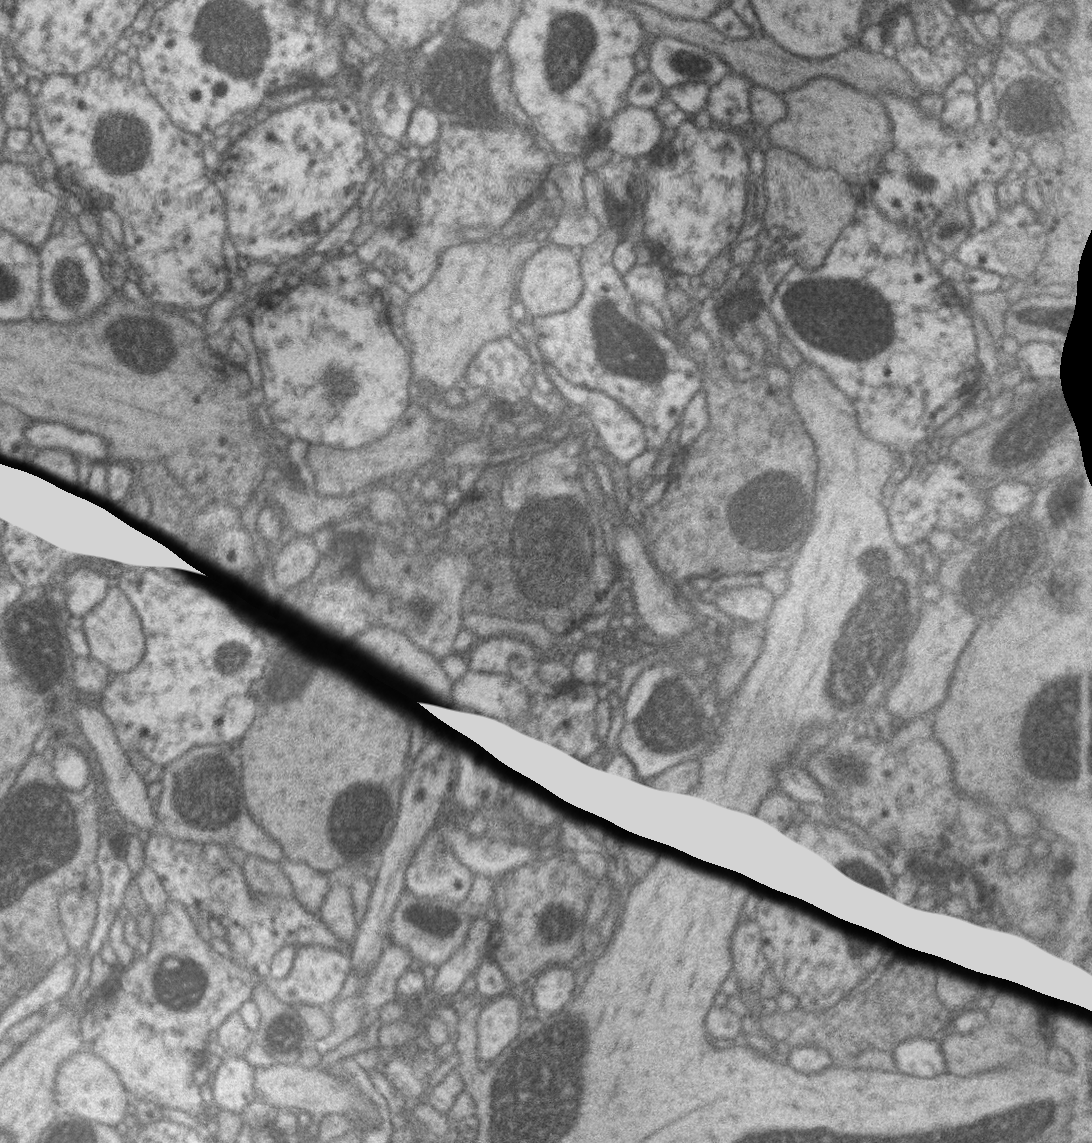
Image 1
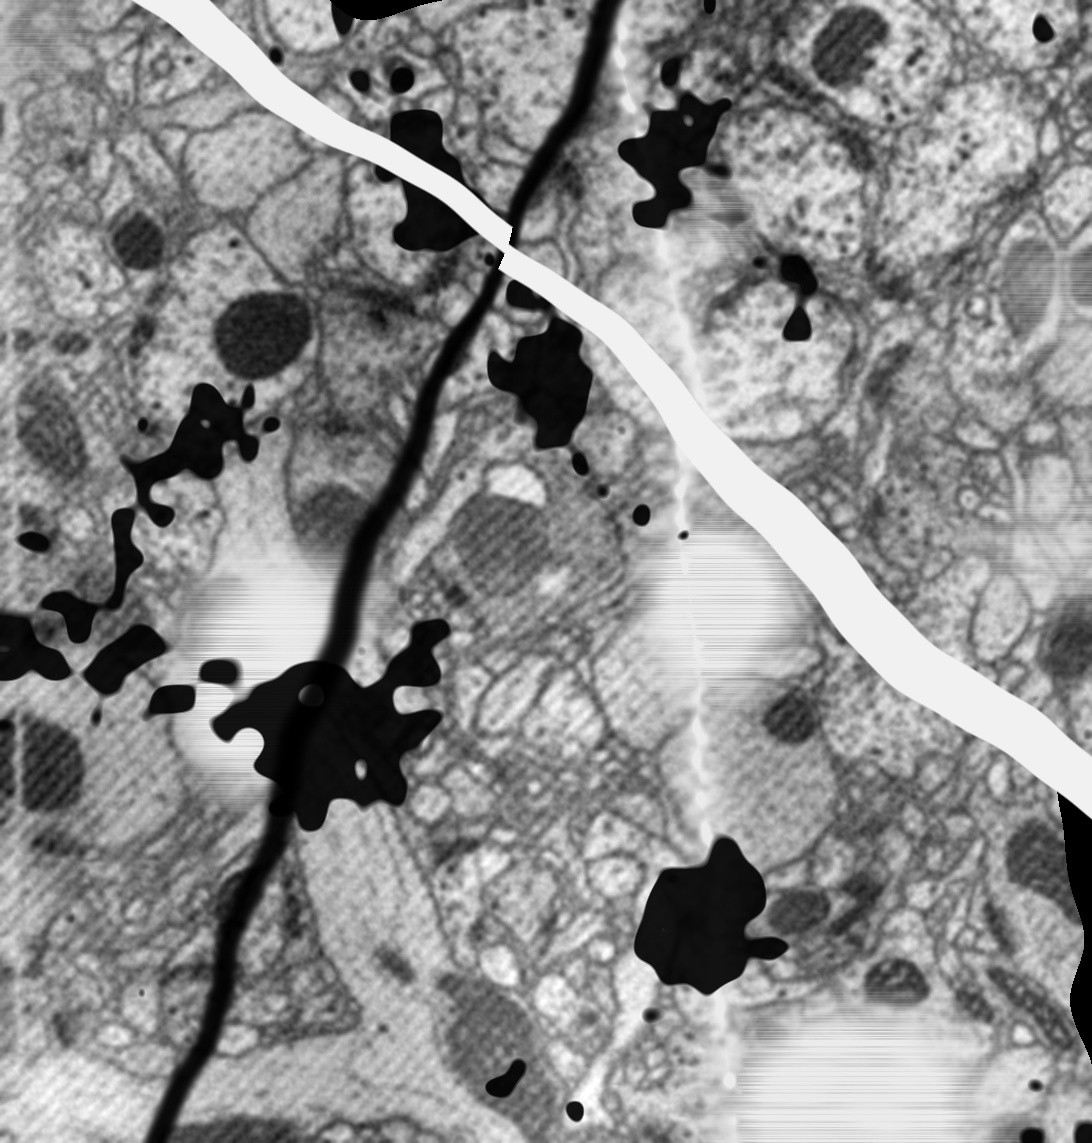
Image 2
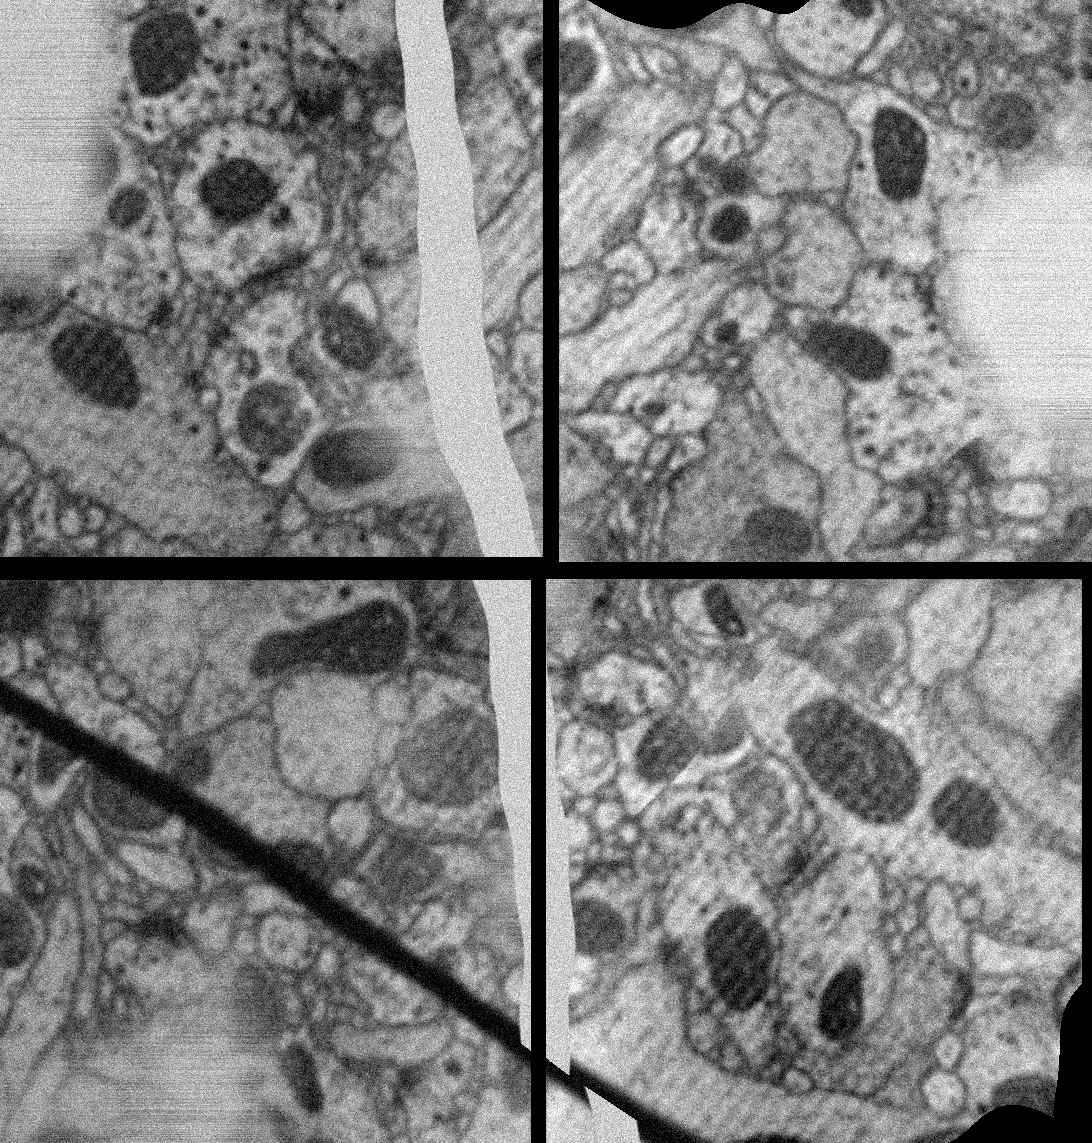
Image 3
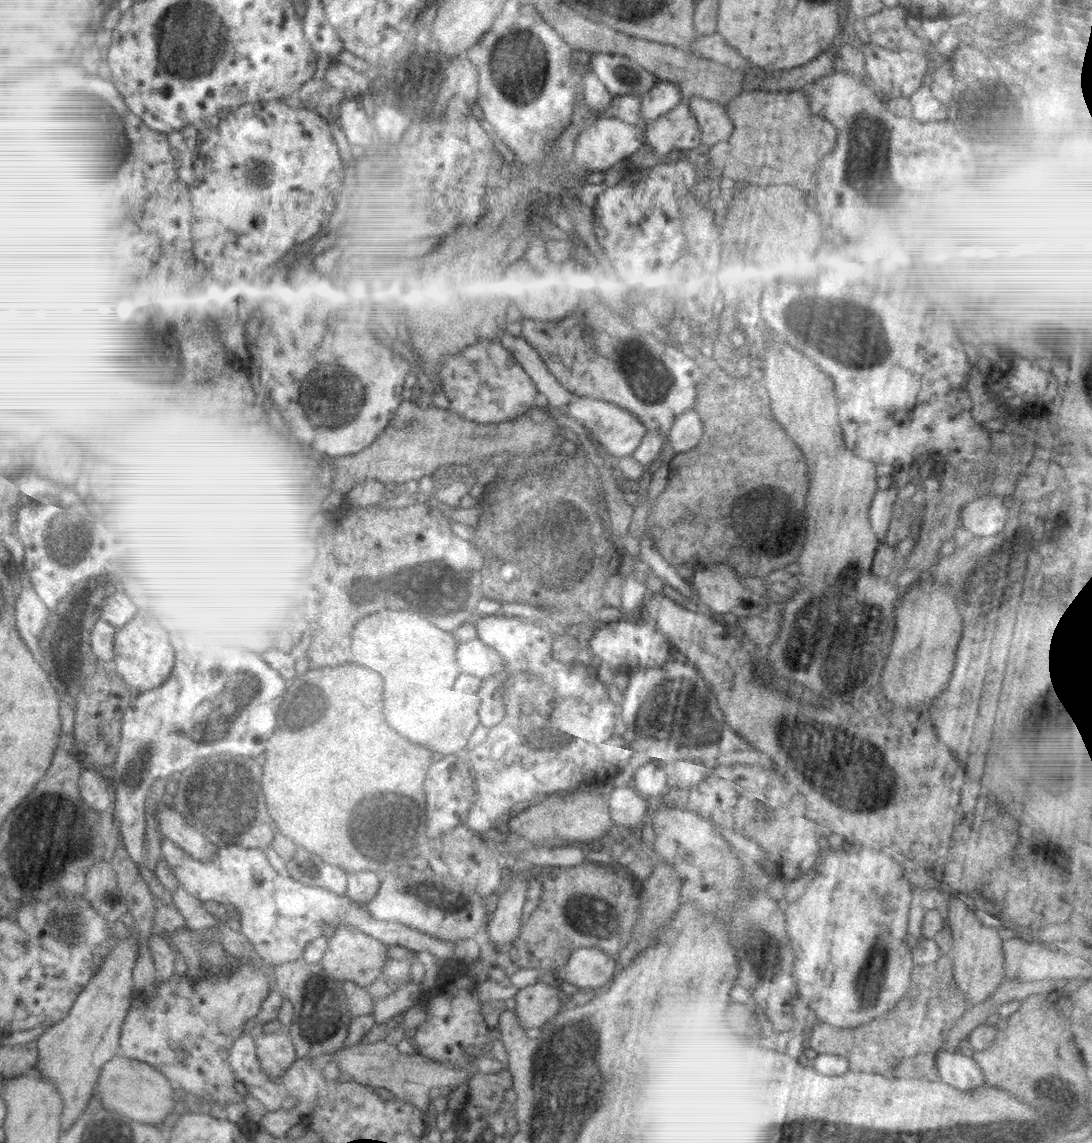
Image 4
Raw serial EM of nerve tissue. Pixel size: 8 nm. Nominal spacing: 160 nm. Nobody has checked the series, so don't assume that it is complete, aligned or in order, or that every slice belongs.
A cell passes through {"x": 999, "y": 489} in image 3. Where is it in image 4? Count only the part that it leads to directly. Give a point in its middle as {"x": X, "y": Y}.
{"x": 986, "y": 517}

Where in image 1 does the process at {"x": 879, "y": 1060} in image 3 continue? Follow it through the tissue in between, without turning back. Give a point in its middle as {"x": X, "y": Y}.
{"x": 904, "y": 1004}

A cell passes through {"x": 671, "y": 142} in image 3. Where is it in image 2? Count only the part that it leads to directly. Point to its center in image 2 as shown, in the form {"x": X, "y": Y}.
{"x": 493, "y": 145}

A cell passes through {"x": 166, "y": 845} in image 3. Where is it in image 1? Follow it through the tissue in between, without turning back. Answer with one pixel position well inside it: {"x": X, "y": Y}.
{"x": 200, "y": 798}

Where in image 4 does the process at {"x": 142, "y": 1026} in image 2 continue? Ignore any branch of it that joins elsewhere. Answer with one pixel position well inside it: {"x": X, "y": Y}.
{"x": 979, "y": 964}

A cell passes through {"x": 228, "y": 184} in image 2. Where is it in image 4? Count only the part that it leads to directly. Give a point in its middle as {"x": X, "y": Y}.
{"x": 776, "y": 140}

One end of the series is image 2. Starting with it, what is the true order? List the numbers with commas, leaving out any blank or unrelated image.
2, 1, 4, 3

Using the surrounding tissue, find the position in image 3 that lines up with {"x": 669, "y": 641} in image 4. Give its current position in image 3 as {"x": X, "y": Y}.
{"x": 665, "y": 673}

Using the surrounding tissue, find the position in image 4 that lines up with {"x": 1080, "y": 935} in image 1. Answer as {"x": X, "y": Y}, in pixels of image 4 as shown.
{"x": 1082, "y": 928}

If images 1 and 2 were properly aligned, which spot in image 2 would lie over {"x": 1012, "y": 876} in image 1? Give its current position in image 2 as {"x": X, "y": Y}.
{"x": 86, "y": 889}

